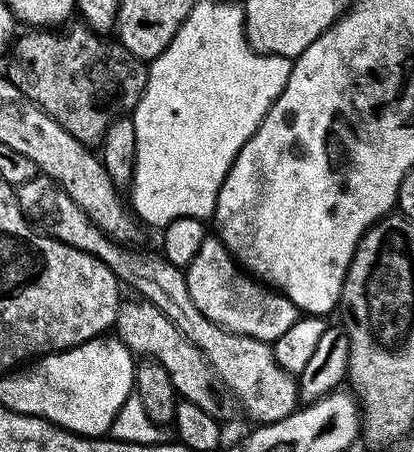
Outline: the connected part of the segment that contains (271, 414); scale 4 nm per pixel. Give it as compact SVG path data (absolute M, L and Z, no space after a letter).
M39 174L19 185L16 188L16 197L20 203L22 214L40 235L48 236L51 240L57 240L66 246L74 246L78 250L98 258L115 274L117 280L123 282L127 287L129 284L136 291L133 293L139 294L154 306L158 306L158 310L162 310L162 314L166 314L166 318L170 318L170 322L174 322L174 326L178 326L178 330L182 330L182 334L186 334L186 338L190 338L190 342L194 342L194 346L198 346L198 350L202 350L202 354L210 362L210 366L215 370L221 382L224 383L225 388L232 393L242 412L244 408L245 414L250 419L256 420L252 422L257 425L273 424L279 420L284 420L297 411L298 405L301 403L297 377L288 373L282 366L278 366L278 362L272 353L271 343L258 338L250 338L246 334L231 332L214 322L210 322L210 318L206 318L206 314L202 314L202 310L198 310L198 306L194 306L194 298L190 298L190 290L186 286L185 269L183 267L176 267L171 264L163 254L159 254L157 251L138 252L142 250L117 244L87 217L87 214L79 208L78 203L74 202L73 198L68 196L59 182L46 175Z

